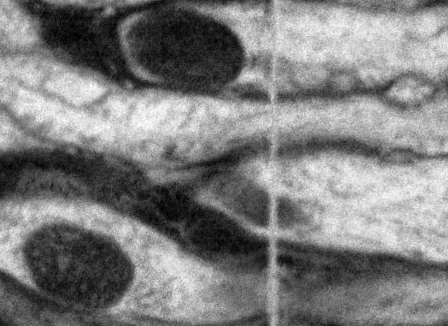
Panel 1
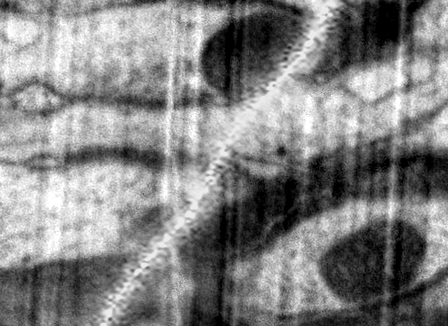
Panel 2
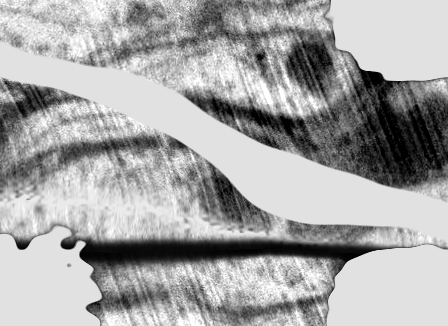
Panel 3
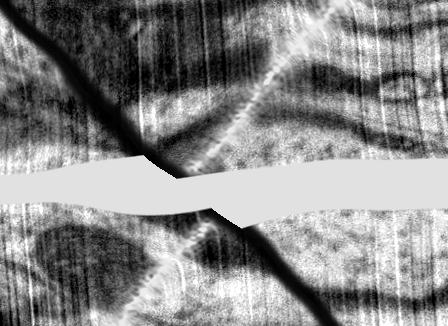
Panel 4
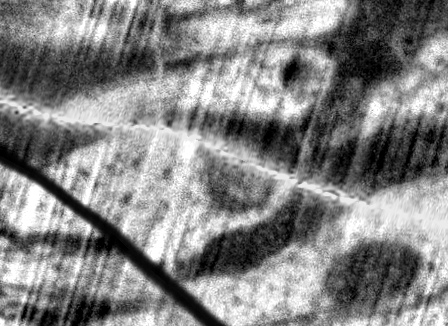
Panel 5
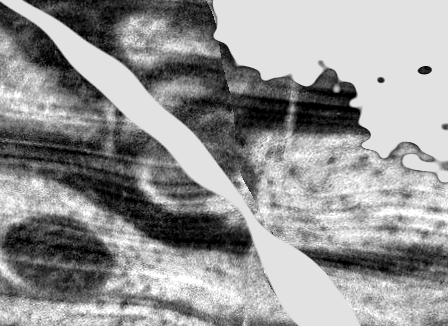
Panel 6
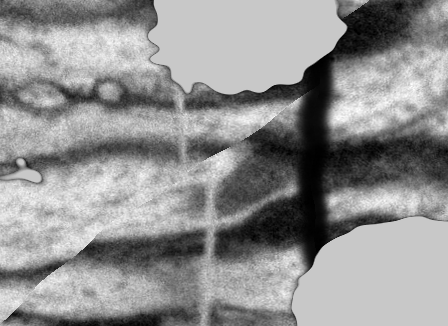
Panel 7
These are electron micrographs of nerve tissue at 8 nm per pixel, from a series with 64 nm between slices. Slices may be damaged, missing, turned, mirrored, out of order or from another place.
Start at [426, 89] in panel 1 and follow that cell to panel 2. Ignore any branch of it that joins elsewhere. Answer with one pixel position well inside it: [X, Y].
[33, 99]

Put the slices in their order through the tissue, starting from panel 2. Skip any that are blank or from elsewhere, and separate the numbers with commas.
2, 1, 7, 4, 6, 5, 3

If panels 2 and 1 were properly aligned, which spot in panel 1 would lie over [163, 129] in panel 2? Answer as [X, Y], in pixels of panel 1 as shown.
[281, 123]

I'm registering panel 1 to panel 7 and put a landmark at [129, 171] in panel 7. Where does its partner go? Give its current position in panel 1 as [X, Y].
[324, 162]

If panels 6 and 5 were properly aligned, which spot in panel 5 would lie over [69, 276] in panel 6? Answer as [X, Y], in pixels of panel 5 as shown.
[357, 298]

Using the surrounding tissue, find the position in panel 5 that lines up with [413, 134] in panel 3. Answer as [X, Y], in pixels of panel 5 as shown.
[404, 137]

